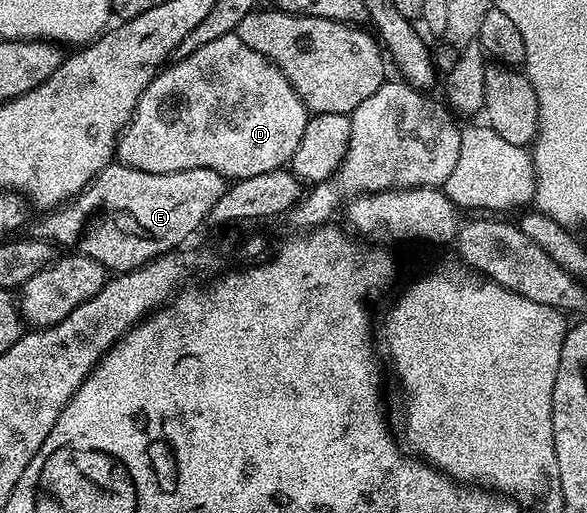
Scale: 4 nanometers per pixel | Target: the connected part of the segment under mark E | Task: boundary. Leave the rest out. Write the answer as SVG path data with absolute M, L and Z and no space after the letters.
M116 160L109 163L109 165L103 167L99 173L89 182L81 193L70 198L68 202L63 206L57 207L56 210L51 210L40 215L41 219L34 224L33 230L31 230L32 237L41 238L44 242L52 242L54 247L61 248L66 246L66 251L72 252L74 255L82 258L90 258L95 260L101 266L104 266L106 271L112 272L114 275L126 274L132 270L137 270L140 266L145 266L153 259L158 258L160 254L168 254L176 251L197 229L202 225L206 225L211 208L215 208L215 204L219 200L219 196L223 196L227 185L227 179L223 175L217 172L211 172L209 168L187 168L186 170L180 170L179 172L163 172L162 174L156 174L155 172L143 172L139 168L131 168L130 166L124 166L121 162Z

